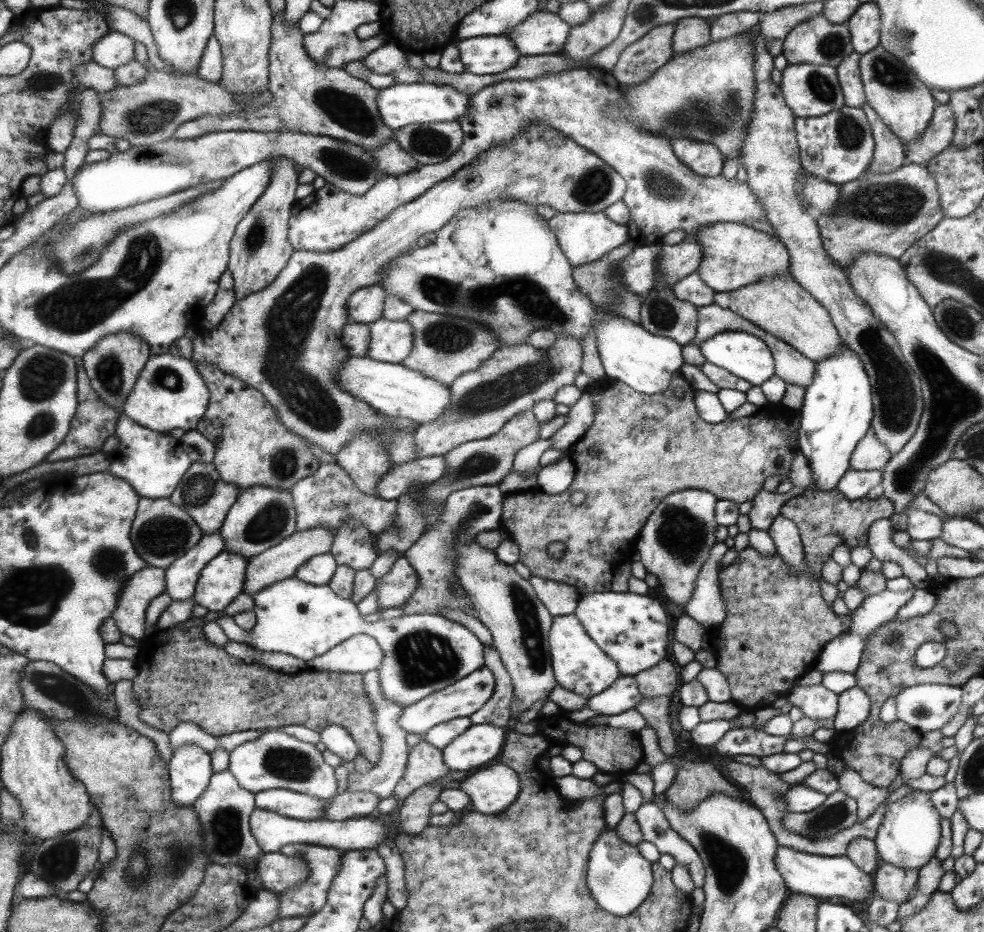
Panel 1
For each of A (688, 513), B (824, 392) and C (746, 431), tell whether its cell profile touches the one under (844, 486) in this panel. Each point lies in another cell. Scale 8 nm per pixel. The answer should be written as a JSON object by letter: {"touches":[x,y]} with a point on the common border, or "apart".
{"A":"apart","B":{"touches":[840,477]},"C":"apart"}

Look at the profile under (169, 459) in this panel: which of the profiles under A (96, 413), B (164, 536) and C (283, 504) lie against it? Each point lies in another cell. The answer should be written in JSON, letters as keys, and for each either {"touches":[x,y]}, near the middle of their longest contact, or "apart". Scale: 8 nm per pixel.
{"A":{"touches":[117,423]},"B":{"touches":[154,498]},"C":"apart"}

